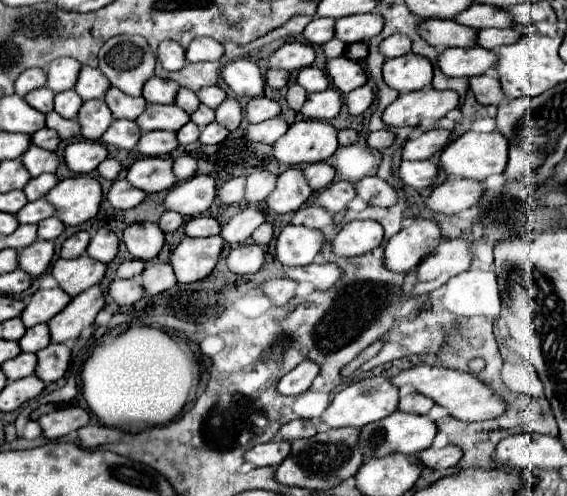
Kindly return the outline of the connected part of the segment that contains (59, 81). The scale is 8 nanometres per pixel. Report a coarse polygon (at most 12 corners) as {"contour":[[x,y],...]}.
{"contour":[[57,58],[47,66],[47,88],[71,90],[81,62]]}

